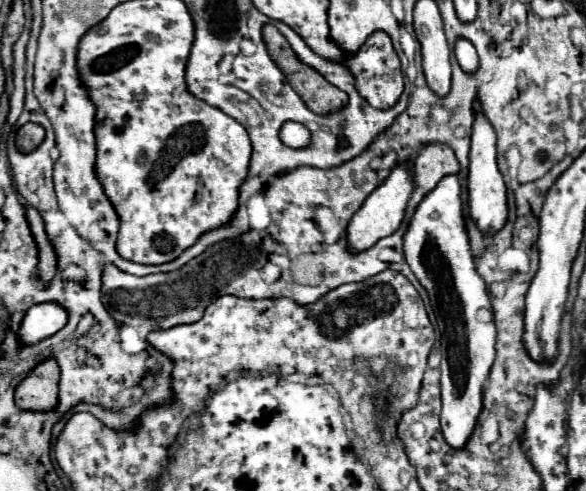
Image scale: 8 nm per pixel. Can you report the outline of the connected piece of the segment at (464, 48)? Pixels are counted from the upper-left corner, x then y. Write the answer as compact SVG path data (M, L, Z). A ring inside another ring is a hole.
M459 39L455 43L455 57L457 57L457 61L459 61L459 65L465 73L475 73L477 71L479 57L477 57L475 47L467 39Z

